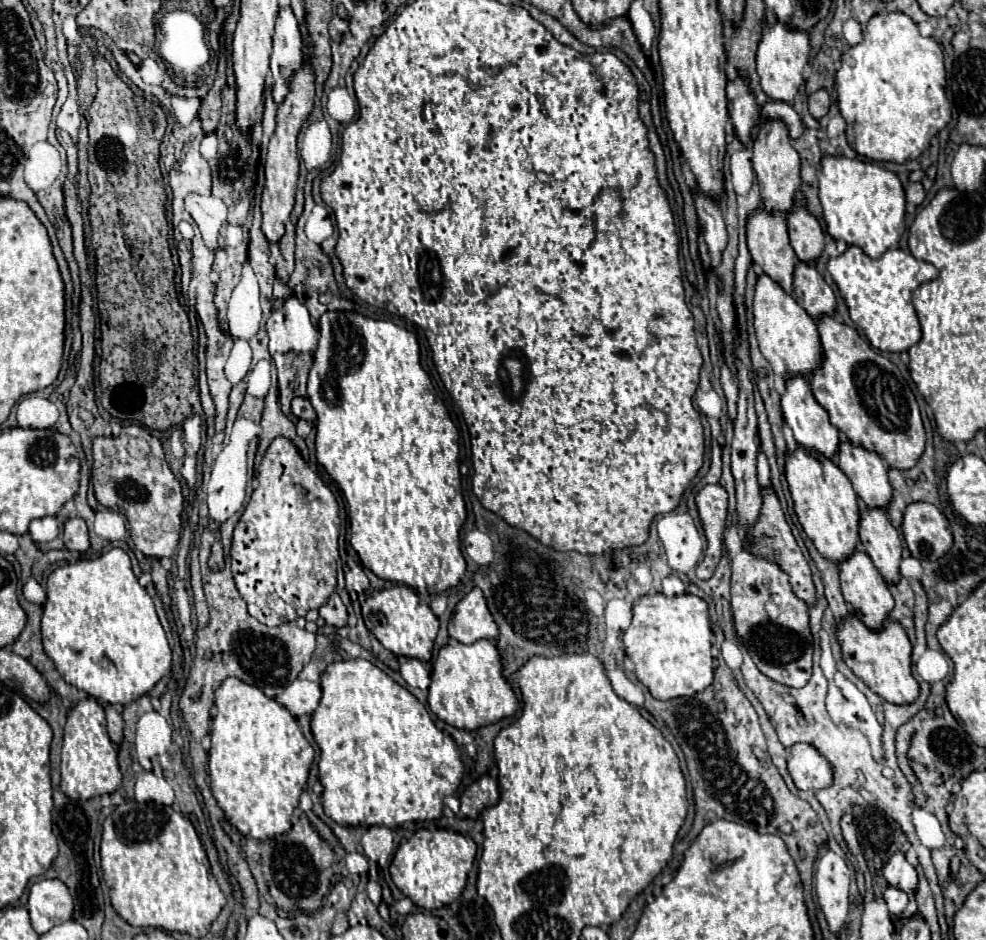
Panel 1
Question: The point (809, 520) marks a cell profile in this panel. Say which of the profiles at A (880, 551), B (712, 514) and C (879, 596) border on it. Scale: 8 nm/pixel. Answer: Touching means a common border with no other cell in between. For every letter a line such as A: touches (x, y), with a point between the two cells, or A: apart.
A: touches (858, 525)
B: apart
C: touches (848, 555)

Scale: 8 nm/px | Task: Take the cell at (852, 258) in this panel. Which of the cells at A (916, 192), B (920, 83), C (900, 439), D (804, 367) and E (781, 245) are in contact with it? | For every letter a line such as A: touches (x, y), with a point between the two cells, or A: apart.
A: apart
B: apart
C: touches (870, 343)
D: apart
E: apart

